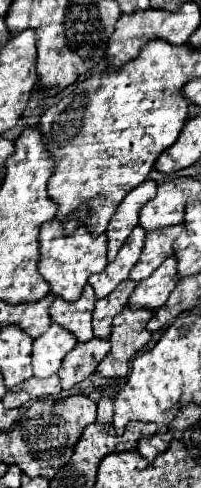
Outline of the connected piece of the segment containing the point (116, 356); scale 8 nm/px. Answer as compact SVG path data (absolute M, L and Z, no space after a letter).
M125 307L115 319L113 319L113 331L111 331L111 351L97 367L101 377L119 379L129 373L131 359L149 343L151 333L145 329L149 319L153 317L147 309L131 309Z

